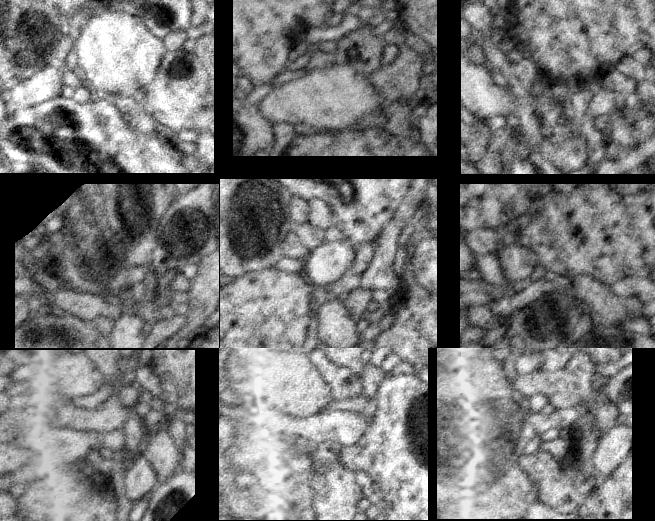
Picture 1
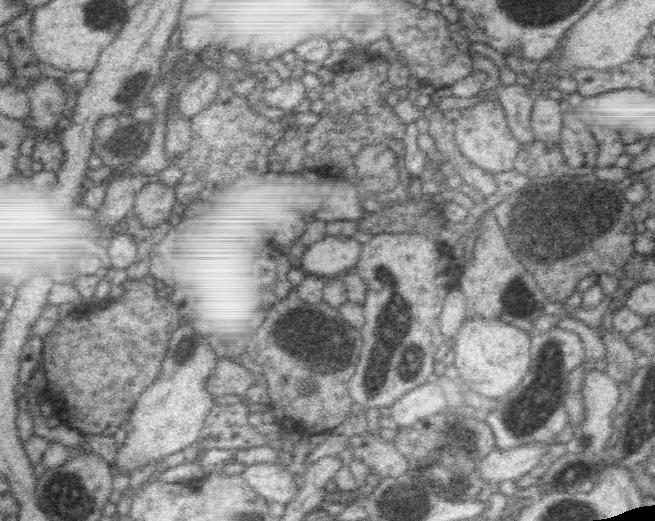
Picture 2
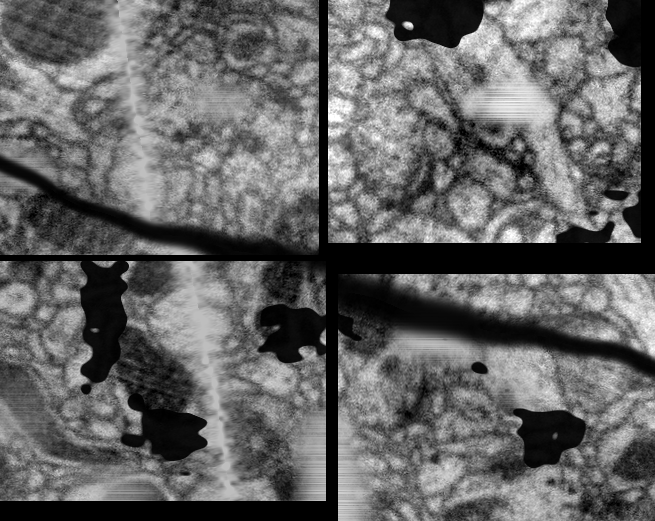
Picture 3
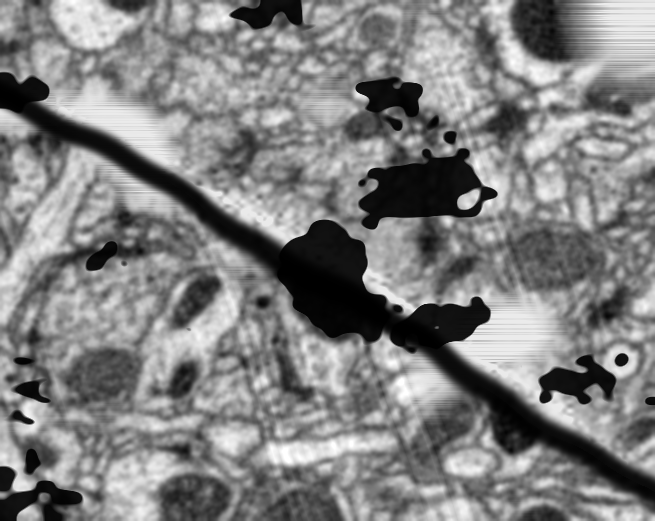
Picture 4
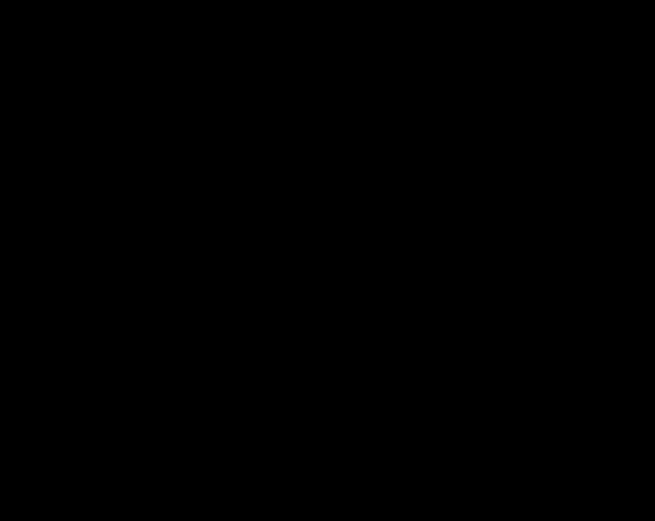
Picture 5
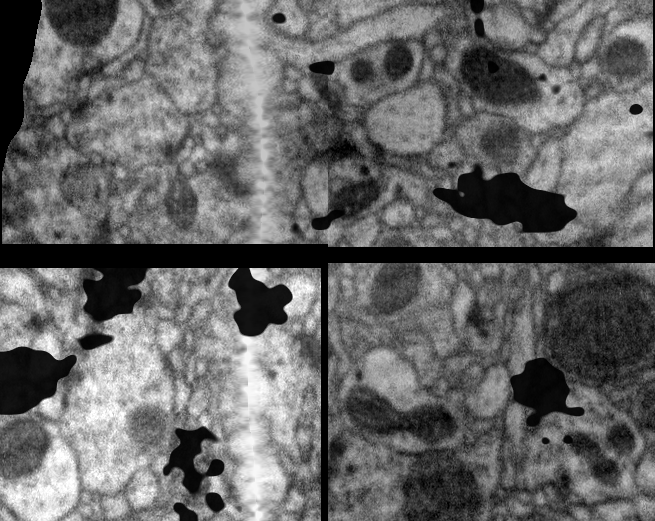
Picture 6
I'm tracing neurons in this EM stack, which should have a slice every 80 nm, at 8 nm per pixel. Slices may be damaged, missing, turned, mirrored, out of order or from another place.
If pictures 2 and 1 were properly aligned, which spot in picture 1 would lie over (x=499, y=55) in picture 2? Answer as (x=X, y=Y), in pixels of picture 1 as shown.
(x=366, y=421)

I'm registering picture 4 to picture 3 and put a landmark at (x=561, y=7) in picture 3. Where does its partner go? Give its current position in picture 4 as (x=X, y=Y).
(x=56, y=17)

